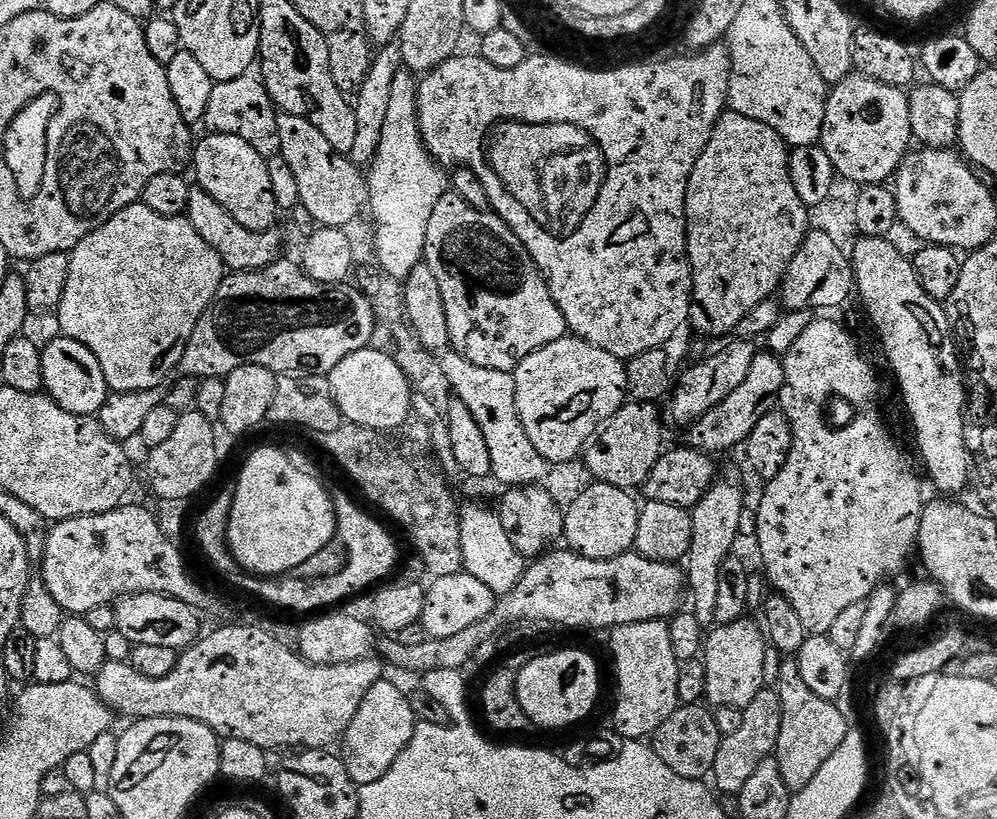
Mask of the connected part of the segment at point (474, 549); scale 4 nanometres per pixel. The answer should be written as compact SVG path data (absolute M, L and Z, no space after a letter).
M464 502L460 507L459 536L461 565L472 577L489 586L492 593L503 598L516 588L524 577L527 559L510 541L502 526L502 520L497 511L492 511L478 502Z

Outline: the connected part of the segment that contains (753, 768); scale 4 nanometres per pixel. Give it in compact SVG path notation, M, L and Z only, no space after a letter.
M762 690L750 702L748 707L743 709L744 721L734 734L723 737L718 750L718 758L714 758L711 779L716 779L715 787L721 788L724 792L739 794L746 781L757 772L765 763L764 759L771 757L776 751L778 742L778 730L782 726L782 706L780 705L779 691Z

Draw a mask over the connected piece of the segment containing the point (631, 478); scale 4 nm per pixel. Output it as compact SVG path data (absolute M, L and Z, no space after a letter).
M626 402L608 420L604 421L596 429L596 435L584 445L582 461L593 472L595 479L601 484L613 484L625 490L632 490L643 485L648 476L654 470L654 466L660 461L664 444L664 428L660 425L660 412L652 405L652 402L642 402L646 404L632 404Z

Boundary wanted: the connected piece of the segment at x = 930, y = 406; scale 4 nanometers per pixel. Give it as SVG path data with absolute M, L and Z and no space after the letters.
M865 236L863 238L858 239L859 241L857 242L856 245L853 246L853 248L850 248L850 257L851 257L851 263L852 263L852 270L853 270L853 274L855 276L855 291L858 293L859 296L859 292L860 292L860 300L862 303L864 303L864 308L866 311L868 311L868 320L870 323L873 324L874 327L876 327L876 332L878 335L880 335L880 344L882 347L884 347L884 356L886 359L888 359L888 364L890 367L892 367L892 372L894 375L896 375L896 384L898 387L900 387L900 392L902 395L904 395L904 408L906 411L908 411L908 416L910 419L912 419L912 428L914 431L916 431L916 444L918 447L920 447L920 456L919 459L922 461L923 464L923 460L924 459L924 464L926 467L928 467L928 472L930 475L932 475L932 480L934 483L936 483L936 488L938 491L937 493L940 494L956 494L956 493L952 493L952 492L960 492L963 490L964 487L967 486L968 484L968 476L969 476L969 480L970 477L973 475L974 472L974 464L973 461L970 459L968 461L968 444L966 441L964 441L964 407L967 406L968 404L968 388L966 385L964 385L964 372L962 369L960 369L960 356L958 353L956 353L956 344L954 341L952 341L952 332L950 329L948 329L948 316L946 313L944 313L944 308L945 305L943 303L941 303L941 301L937 300L935 297L933 297L931 295L931 293L929 292L929 289L924 288L923 286L923 282L921 280L921 273L918 272L916 273L916 268L914 265L911 264L910 261L907 260L906 257L903 256L902 253L899 252L898 249L895 248L894 245L891 244L891 239L882 237L882 236Z

